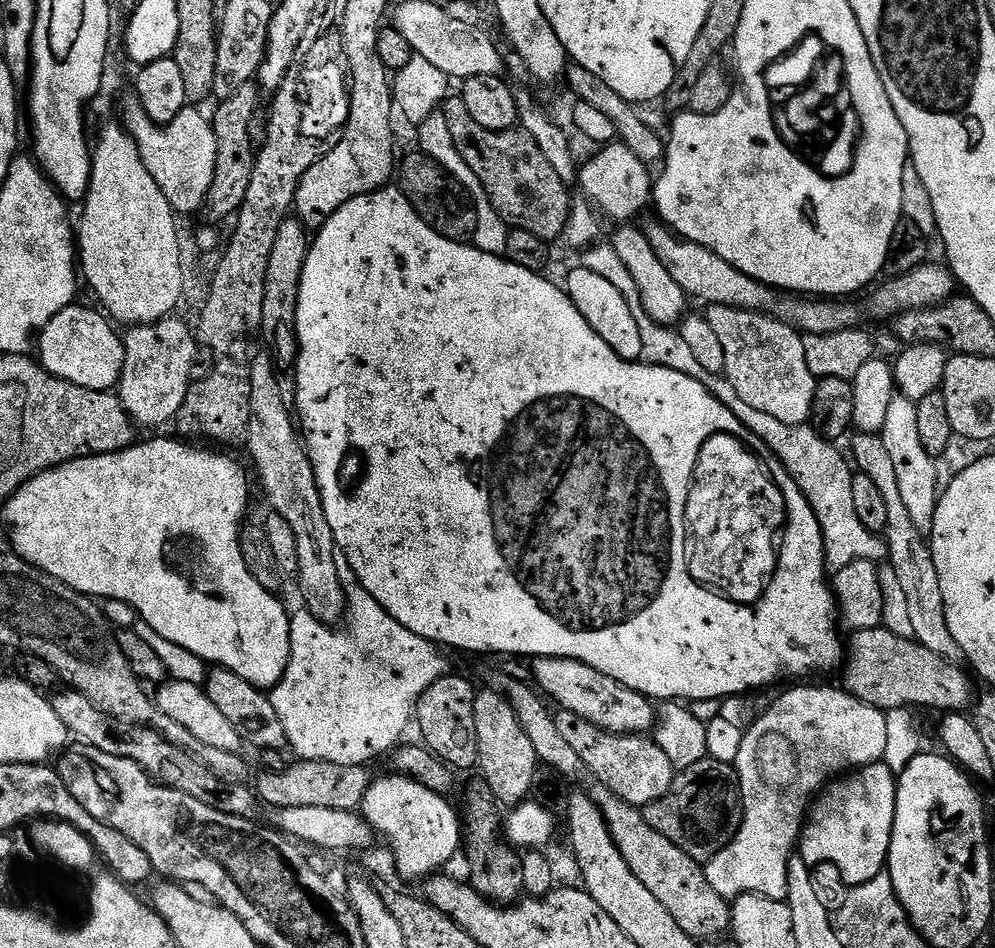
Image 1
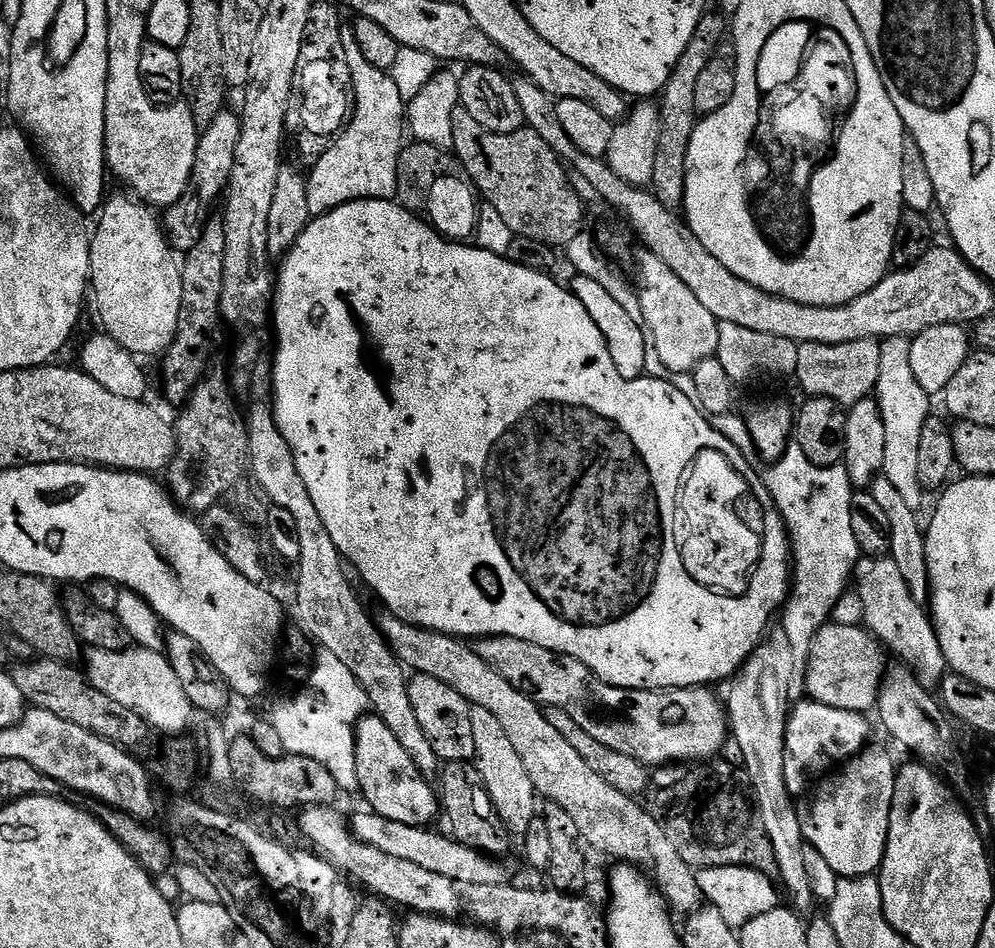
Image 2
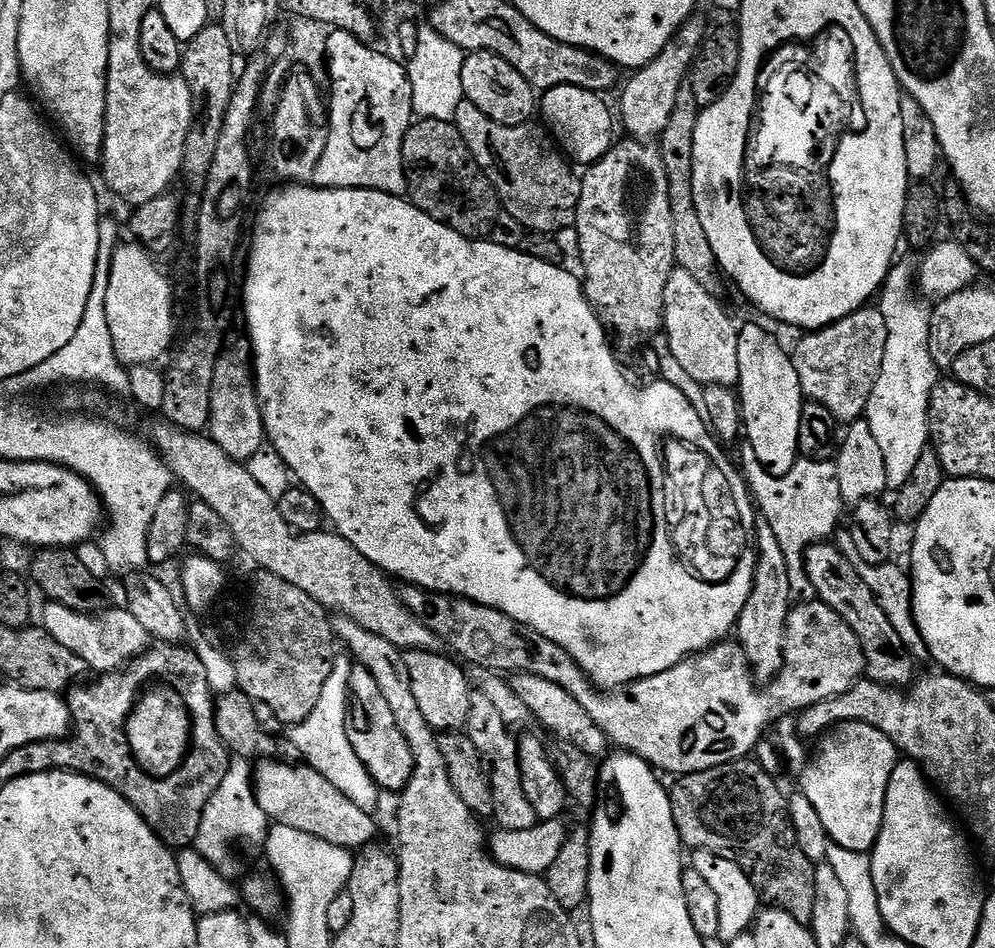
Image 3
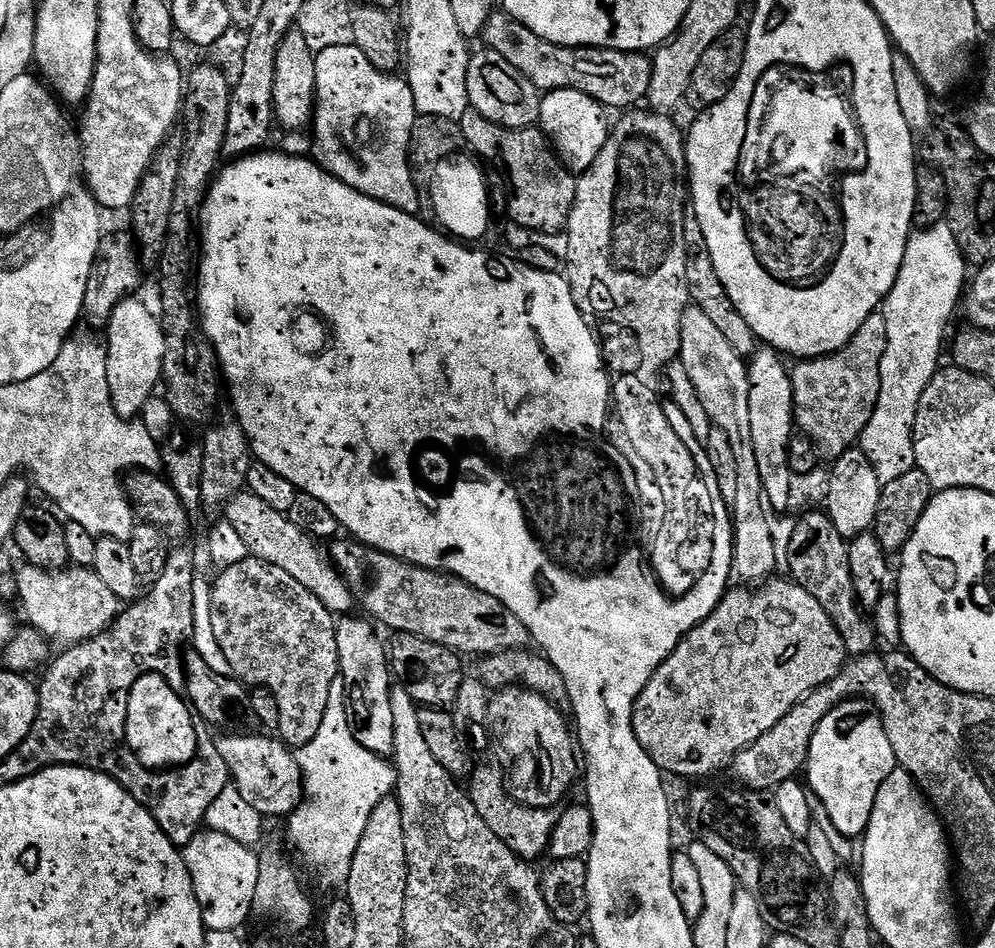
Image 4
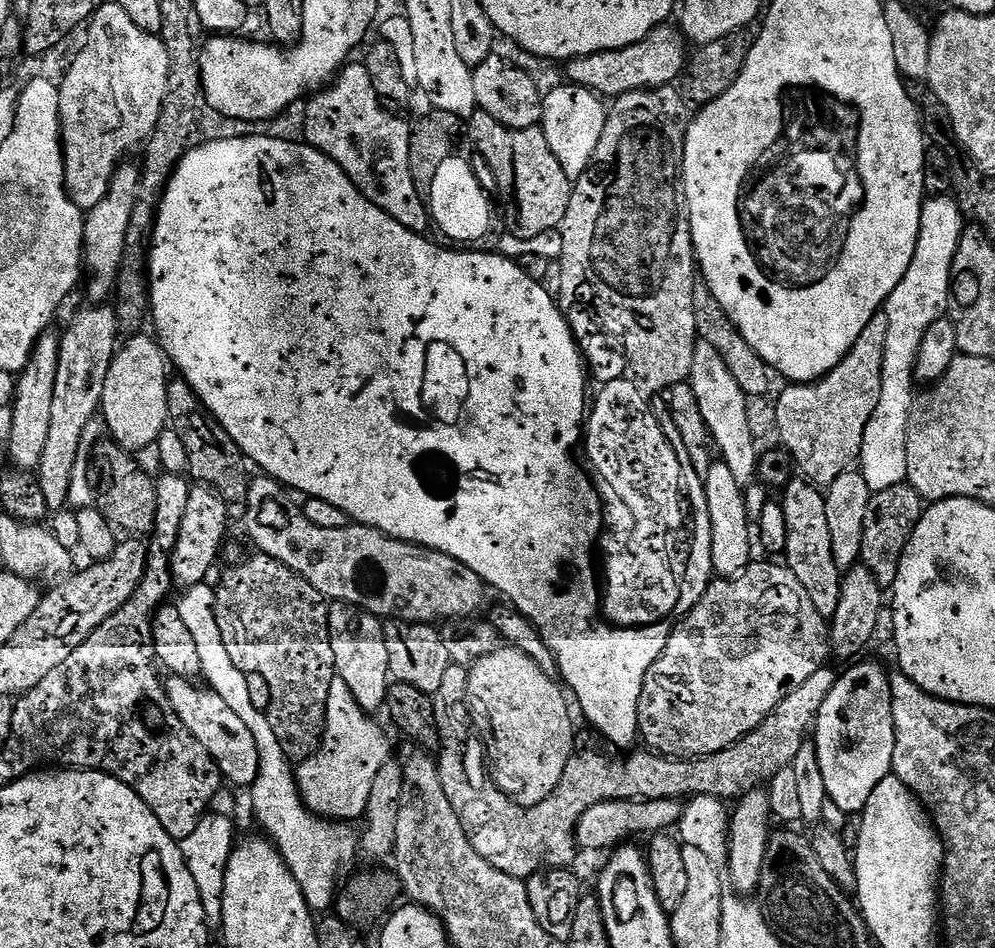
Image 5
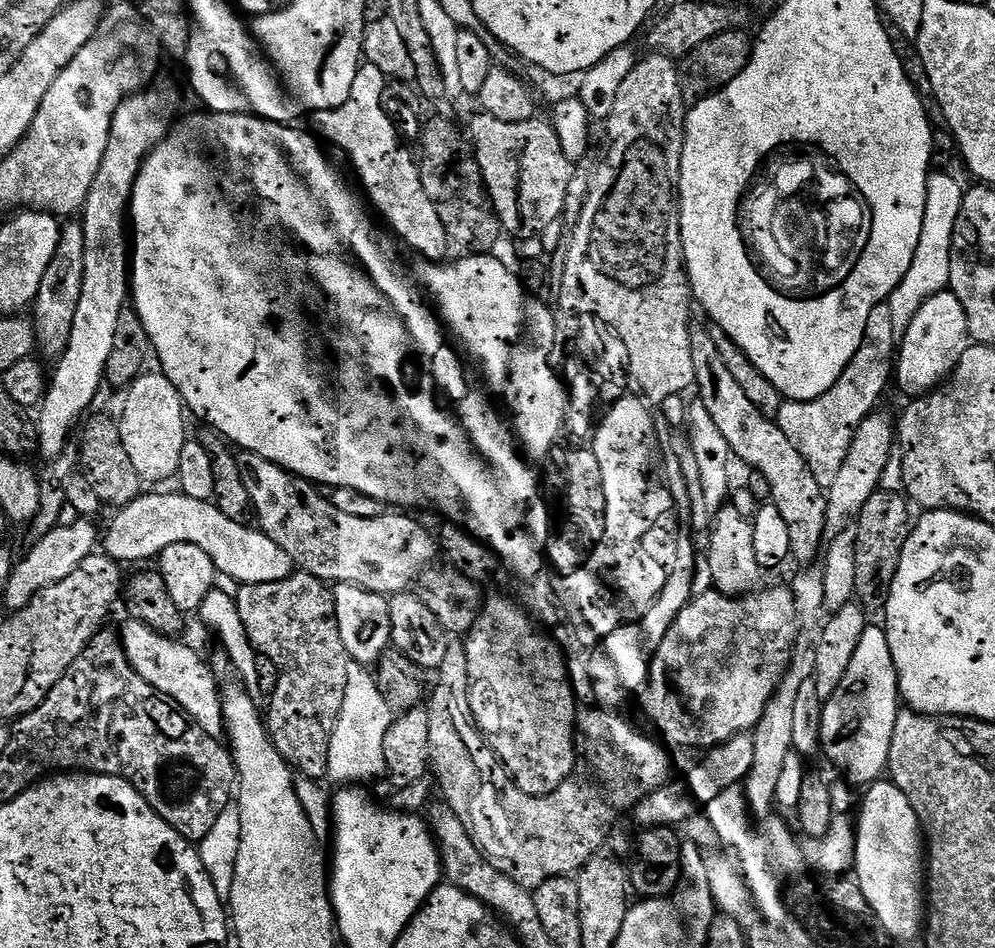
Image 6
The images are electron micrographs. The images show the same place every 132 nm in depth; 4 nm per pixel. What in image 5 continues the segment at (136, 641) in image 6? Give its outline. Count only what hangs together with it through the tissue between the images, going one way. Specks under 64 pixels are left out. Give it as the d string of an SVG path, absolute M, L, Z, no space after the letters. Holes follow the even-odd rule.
M172 674L167 678L166 696L168 692L168 704L176 711L176 716L180 719L177 721L187 732L194 734L194 738L198 738L206 750L210 750L210 758L214 758L219 766L221 777L232 786L255 784L260 773L260 758L258 746L254 744L254 734L250 734L246 722L242 722L242 718L238 718L238 714L234 714L234 710L230 710L230 706L226 706L226 702L222 702L219 694L211 688L199 688L196 682L186 676Z

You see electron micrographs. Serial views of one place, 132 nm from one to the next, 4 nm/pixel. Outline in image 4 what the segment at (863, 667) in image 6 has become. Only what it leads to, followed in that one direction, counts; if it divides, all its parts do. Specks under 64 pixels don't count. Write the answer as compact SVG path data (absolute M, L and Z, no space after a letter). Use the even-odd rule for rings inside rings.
M863 698L844 700L822 722L818 722L818 730L810 742L808 763L806 765L807 787L811 795L818 797L826 806L835 829L851 838L863 837L868 828L870 814L874 814L874 800L878 798L878 790L886 778L898 767L894 746L890 746L890 738L886 738L884 723L875 704Z

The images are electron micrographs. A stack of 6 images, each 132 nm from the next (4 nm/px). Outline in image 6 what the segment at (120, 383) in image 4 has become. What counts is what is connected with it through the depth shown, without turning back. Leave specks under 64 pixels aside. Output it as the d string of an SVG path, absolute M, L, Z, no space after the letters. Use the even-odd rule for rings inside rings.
M141 374L135 382L127 385L128 401L124 404L124 413L118 416L122 446L128 448L130 462L136 464L141 481L171 481L176 475L176 463L182 456L182 446L186 439L186 409L175 386L168 383L163 374L148 375Z

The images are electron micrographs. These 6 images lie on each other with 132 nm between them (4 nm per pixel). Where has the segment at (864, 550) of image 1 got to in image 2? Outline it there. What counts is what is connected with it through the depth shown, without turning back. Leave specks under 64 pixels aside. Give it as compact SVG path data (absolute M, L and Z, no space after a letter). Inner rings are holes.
M794 442L789 443L779 460L771 461L767 468L768 473L762 476L763 484L770 490L776 508L787 520L794 545L794 575L790 581L790 595L782 612L782 627L794 649L792 682L800 686L806 678L814 634L818 634L818 630L832 620L835 604L849 591L856 564L862 557L850 518L854 489L843 463L825 468L814 466L814 462L802 454L802 446Z

